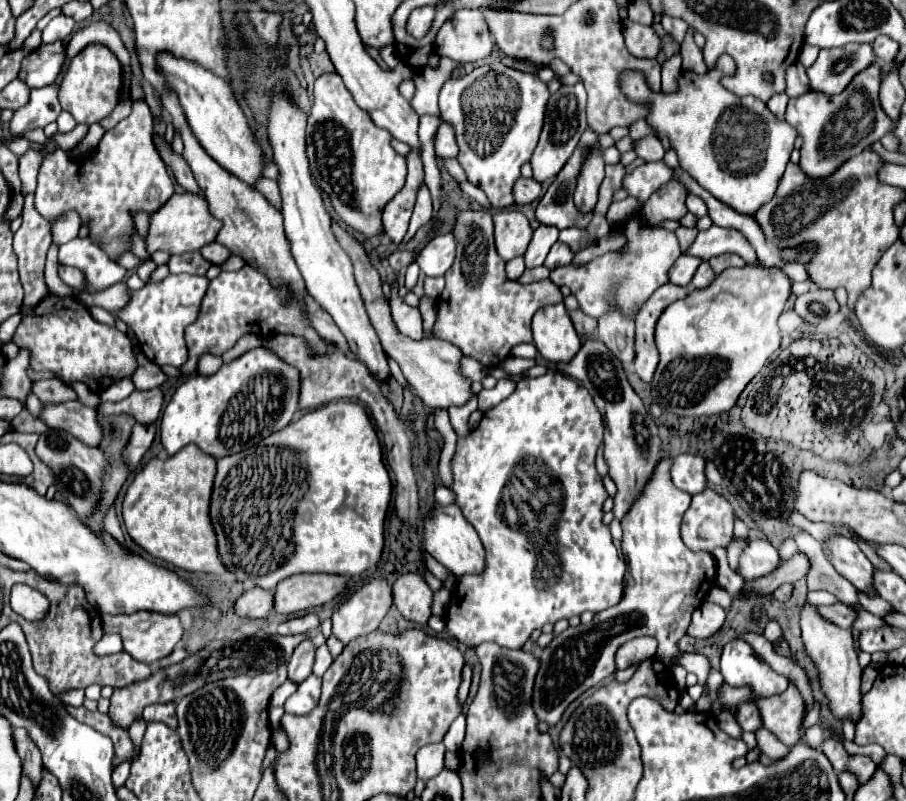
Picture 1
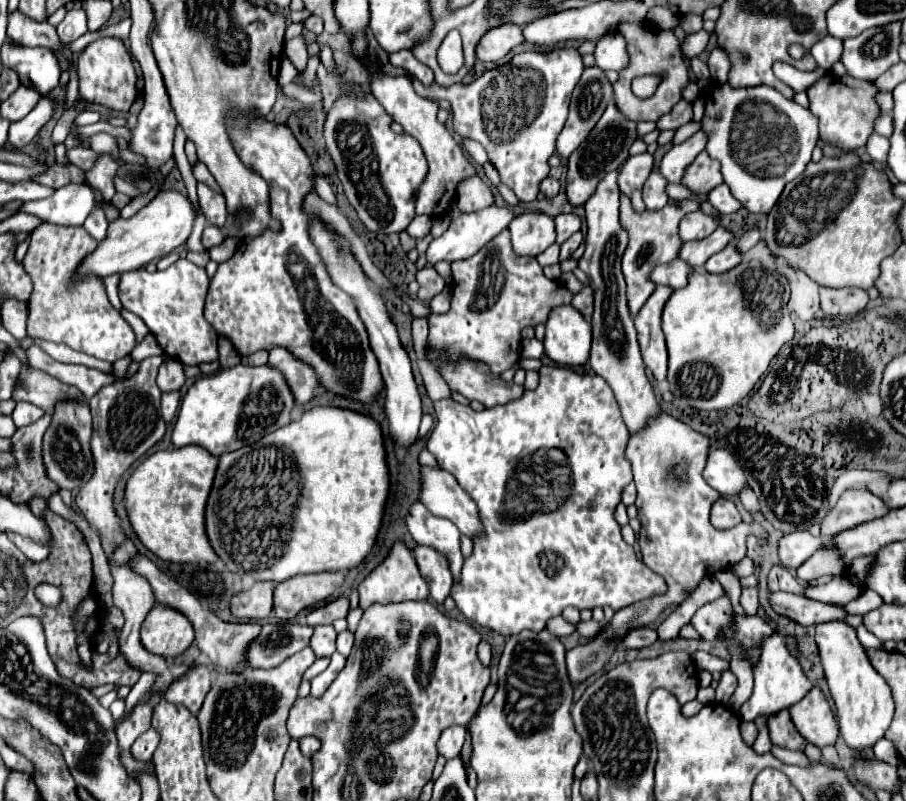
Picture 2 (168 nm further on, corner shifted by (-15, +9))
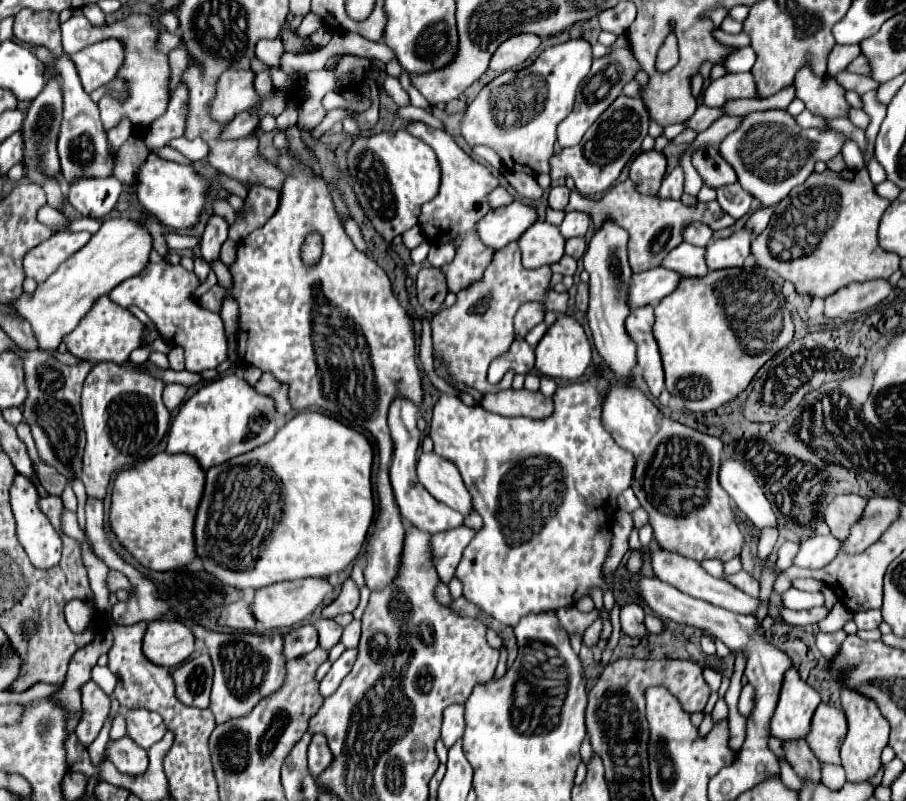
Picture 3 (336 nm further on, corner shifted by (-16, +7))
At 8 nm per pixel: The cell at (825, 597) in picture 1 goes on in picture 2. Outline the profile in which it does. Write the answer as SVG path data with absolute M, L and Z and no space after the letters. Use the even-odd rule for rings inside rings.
M773 566L771 574L769 574L769 588L771 592L791 592L791 594L805 594L805 590L809 588L807 584L797 582L797 578L793 578L783 566Z

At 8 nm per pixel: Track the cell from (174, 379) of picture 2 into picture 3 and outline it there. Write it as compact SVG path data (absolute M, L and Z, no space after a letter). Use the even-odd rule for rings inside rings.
M172 348L172 352L168 354L168 360L170 360L172 370L184 370L184 350L182 348Z

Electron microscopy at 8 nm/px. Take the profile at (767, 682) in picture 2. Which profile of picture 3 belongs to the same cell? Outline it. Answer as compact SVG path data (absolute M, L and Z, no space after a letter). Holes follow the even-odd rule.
M792 666L786 672L780 700L772 718L772 736L776 736L780 742L806 738L818 704L820 694L802 682Z

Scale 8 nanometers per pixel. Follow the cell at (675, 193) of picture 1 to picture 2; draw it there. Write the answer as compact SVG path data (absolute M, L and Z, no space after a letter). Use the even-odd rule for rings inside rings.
M701 152L691 166L687 166L683 180L683 186L687 186L695 196L699 194L709 194L715 186L723 184L723 176L721 176L721 166L719 162L711 160L705 152Z

